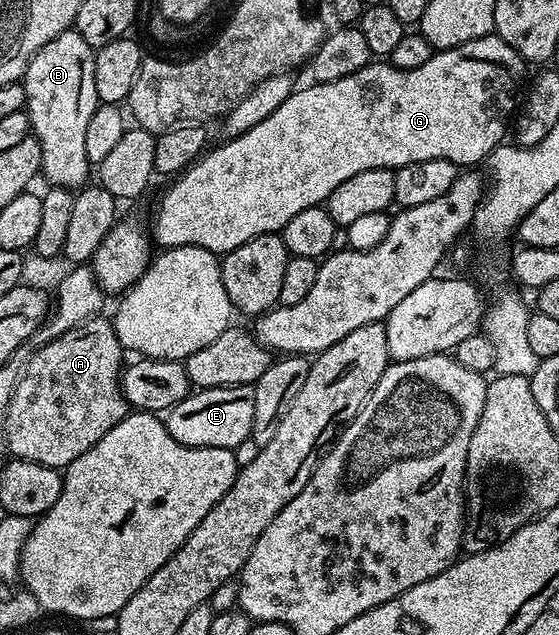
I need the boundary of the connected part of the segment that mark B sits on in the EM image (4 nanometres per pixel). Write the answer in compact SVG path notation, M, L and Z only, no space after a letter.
M69 28L61 35L49 39L45 47L33 54L21 78L21 84L25 87L25 112L31 120L31 132L41 143L42 176L47 176L51 180L50 184L60 189L75 191L88 180L86 177L89 162L85 155L85 131L89 128L89 118L93 116L93 111L101 104L97 95L97 83L93 83L94 62L95 50L89 43L85 43L85 39L81 39L81 35L75 32L74 28Z

